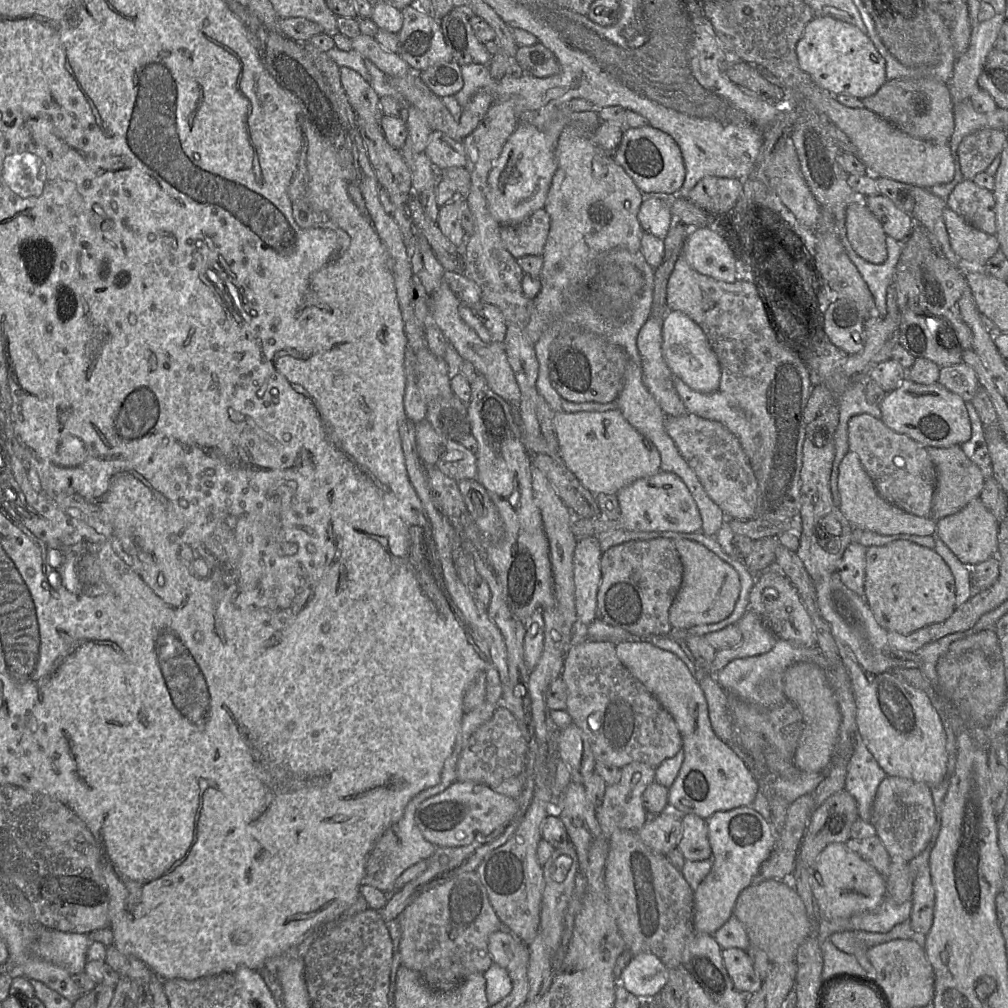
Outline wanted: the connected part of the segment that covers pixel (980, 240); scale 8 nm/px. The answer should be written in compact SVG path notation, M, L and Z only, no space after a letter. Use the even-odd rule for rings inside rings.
M945 207L943 220L953 251L971 269L982 269L1000 248L996 235L982 232Z

